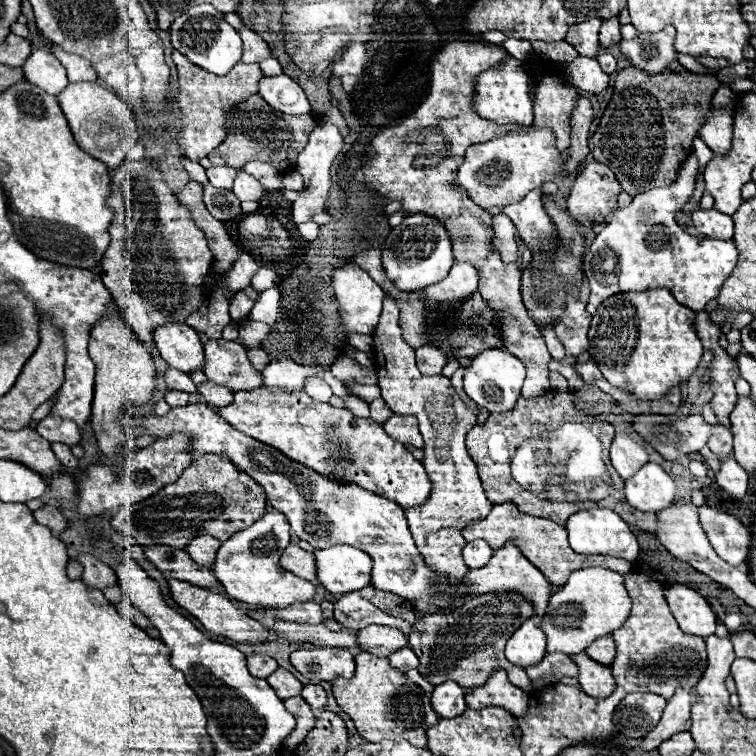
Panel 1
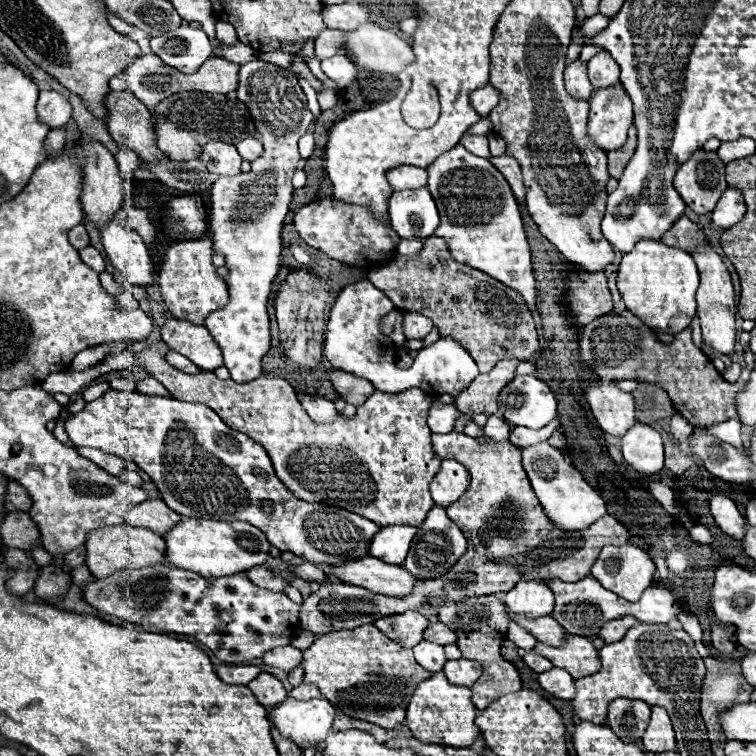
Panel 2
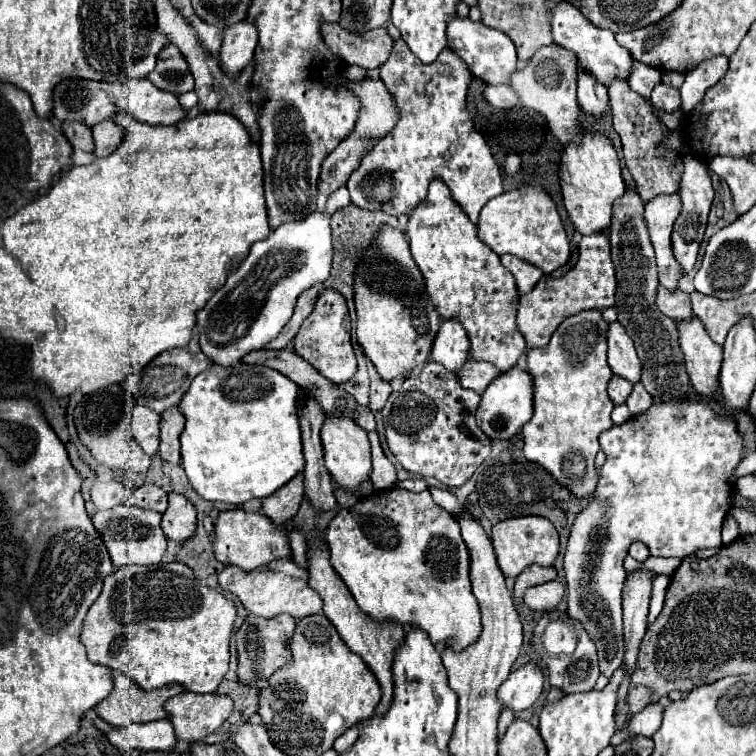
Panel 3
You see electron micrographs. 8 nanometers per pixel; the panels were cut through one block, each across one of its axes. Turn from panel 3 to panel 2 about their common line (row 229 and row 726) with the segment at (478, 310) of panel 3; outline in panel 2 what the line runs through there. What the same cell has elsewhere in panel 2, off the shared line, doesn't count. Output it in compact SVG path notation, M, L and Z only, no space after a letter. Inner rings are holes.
M434 672L428 680L422 680L416 686L406 708L406 726L422 742L454 746L454 748L472 746L478 736L478 728L474 724L476 706L472 704L470 696L472 692L468 686L450 684L444 672Z

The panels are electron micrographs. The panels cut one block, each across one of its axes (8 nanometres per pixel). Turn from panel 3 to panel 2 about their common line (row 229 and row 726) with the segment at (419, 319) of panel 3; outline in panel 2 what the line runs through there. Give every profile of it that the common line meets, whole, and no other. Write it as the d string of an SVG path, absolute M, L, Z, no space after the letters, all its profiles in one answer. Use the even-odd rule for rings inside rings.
M364 624L354 630L338 630L328 632L316 642L304 650L302 654L302 668L304 668L304 682L314 684L320 688L322 696L326 696L336 708L340 708L344 714L372 722L380 728L396 728L404 722L406 704L416 688L416 684L424 678L430 678L430 672L424 670L416 660L410 648L402 648L400 644L394 644L390 638L386 638L374 624Z

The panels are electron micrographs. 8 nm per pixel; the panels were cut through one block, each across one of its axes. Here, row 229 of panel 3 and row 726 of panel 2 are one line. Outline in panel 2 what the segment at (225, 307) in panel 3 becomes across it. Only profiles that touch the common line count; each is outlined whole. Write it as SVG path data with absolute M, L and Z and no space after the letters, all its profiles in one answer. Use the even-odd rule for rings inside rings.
M322 696L314 700L292 700L286 698L280 706L270 710L272 724L282 736L292 738L302 748L322 742L336 718L336 708Z

